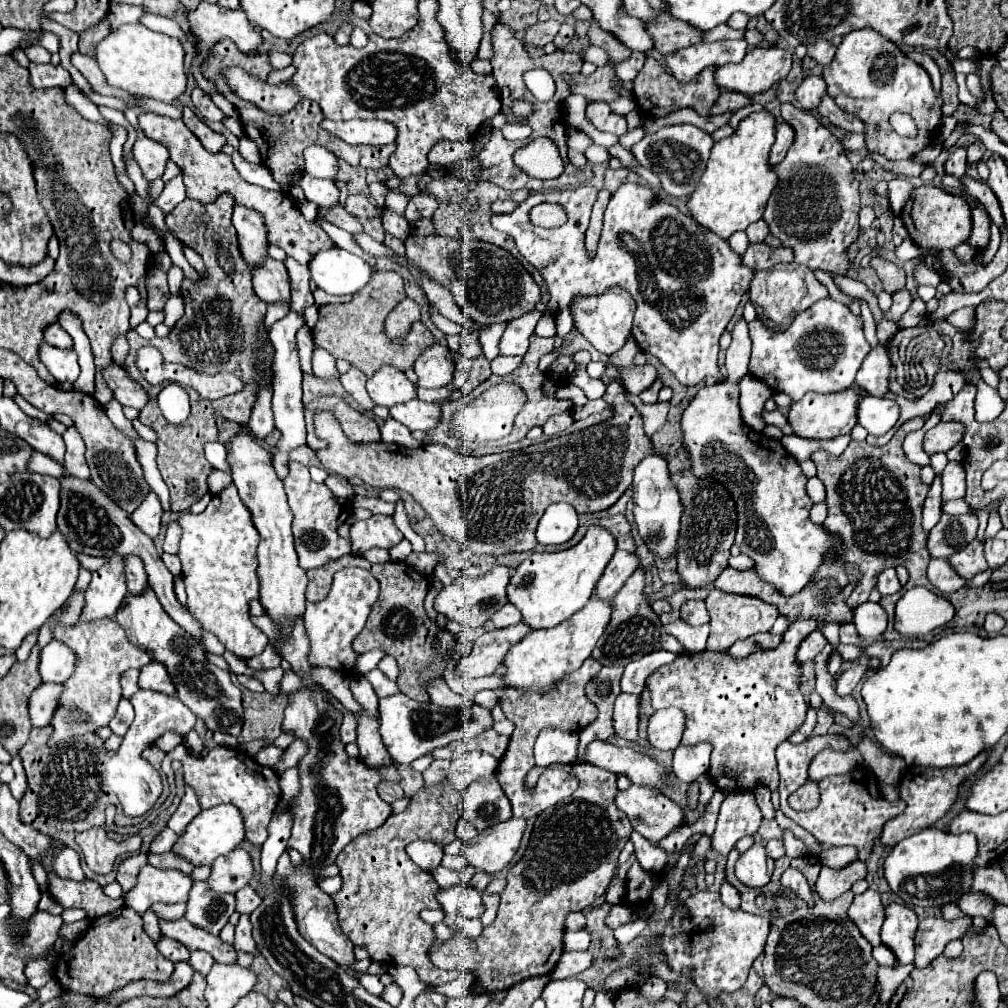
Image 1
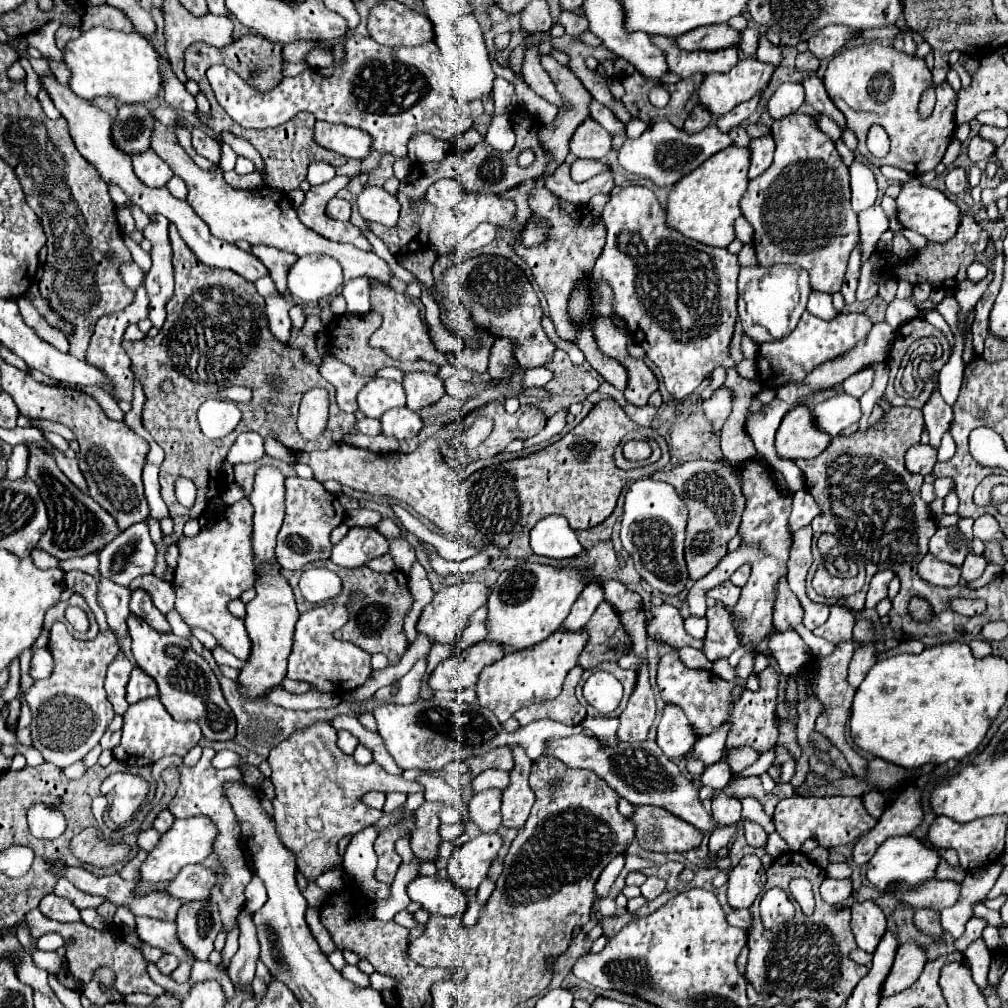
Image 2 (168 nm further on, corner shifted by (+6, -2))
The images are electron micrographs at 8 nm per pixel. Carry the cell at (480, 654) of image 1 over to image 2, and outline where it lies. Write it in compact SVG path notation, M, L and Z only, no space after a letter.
M486 639L464 649L464 653L456 653L444 659L430 675L430 687L434 691L462 691L468 687L476 687L478 673L498 661L506 649L500 645L488 645Z

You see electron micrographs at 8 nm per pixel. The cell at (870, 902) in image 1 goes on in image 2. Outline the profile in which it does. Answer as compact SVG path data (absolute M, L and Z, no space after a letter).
M874 901L854 903L850 909L852 909L850 927L858 947L868 953L874 953L880 937L886 931L886 915Z

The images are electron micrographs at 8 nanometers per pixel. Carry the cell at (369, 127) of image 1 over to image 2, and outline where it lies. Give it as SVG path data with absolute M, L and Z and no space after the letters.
M316 121L314 137L322 147L350 159L364 159L372 151L372 137L368 137L362 129L352 129L348 125L328 125L324 121Z

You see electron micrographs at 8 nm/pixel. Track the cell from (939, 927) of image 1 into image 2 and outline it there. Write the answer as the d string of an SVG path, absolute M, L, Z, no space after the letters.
M906 941L898 947L896 953L896 961L892 965L892 971L888 975L888 979L884 981L882 987L882 995L896 995L902 989L912 987L912 983L916 981L916 977L920 977L920 973L924 971L926 965L926 951L924 947L920 947L914 941Z

